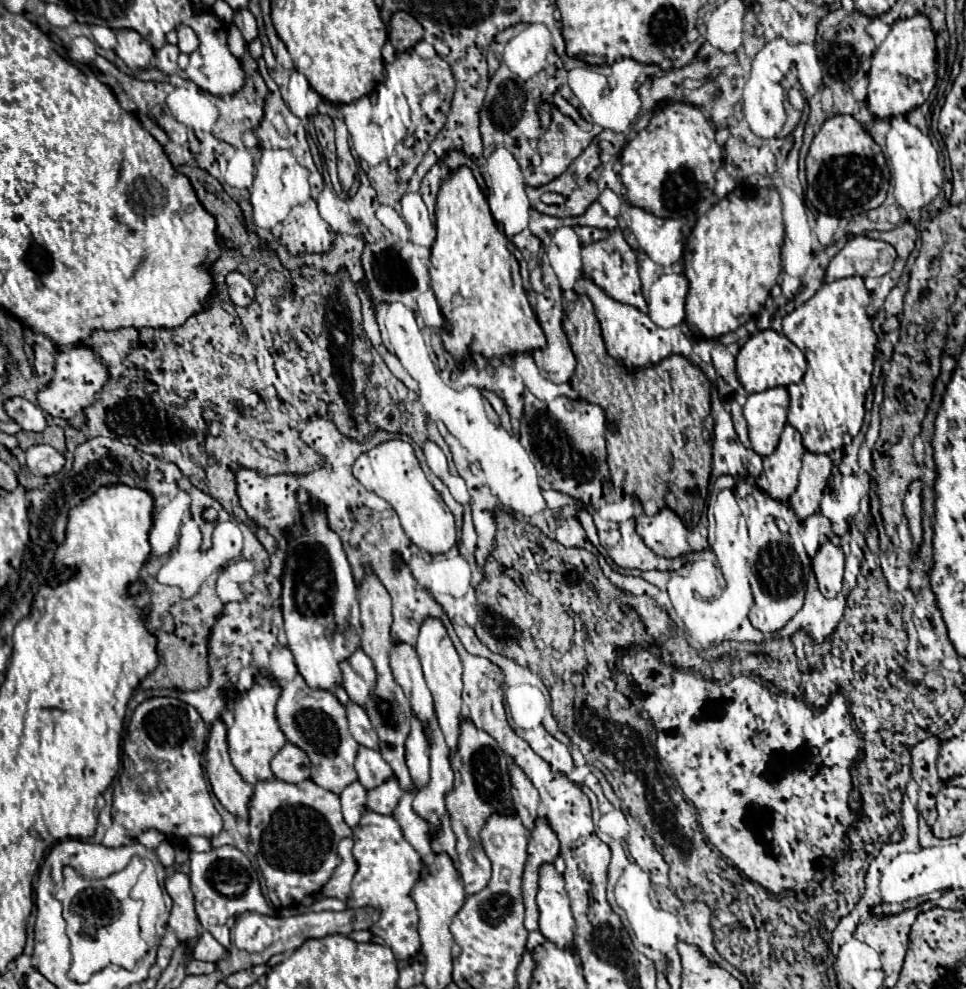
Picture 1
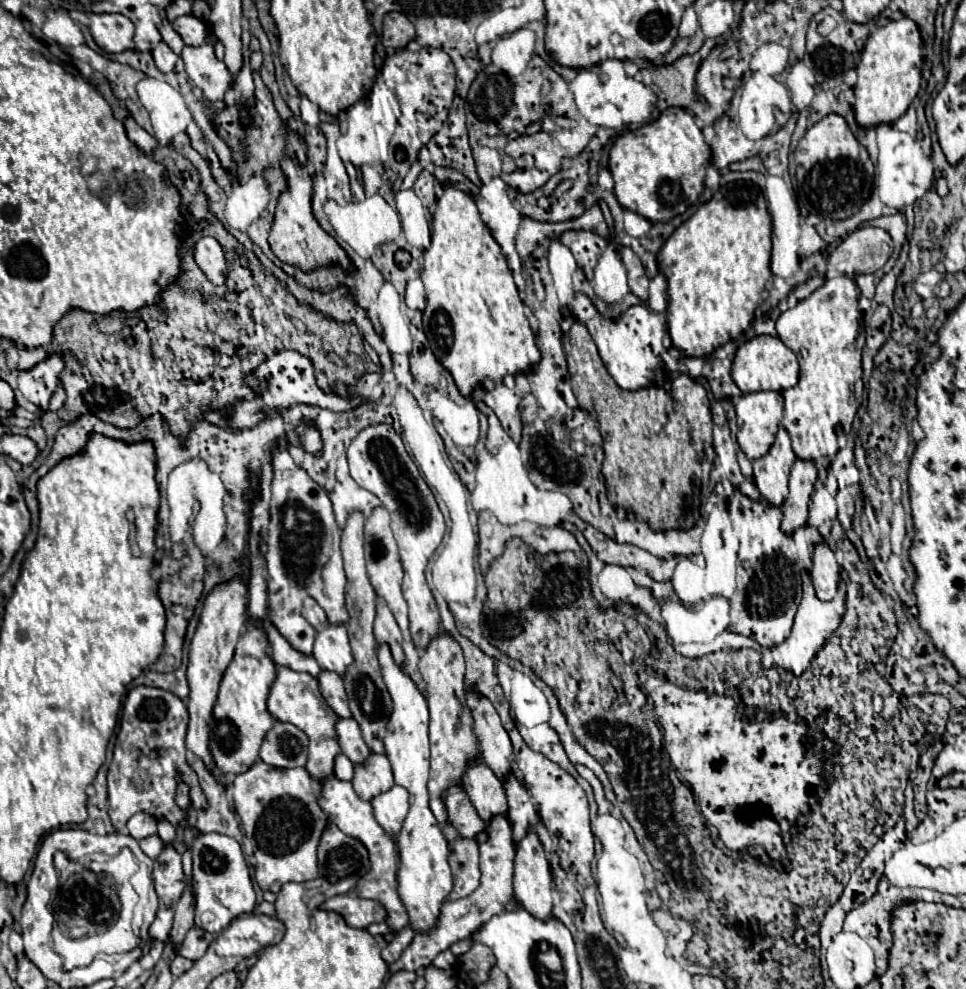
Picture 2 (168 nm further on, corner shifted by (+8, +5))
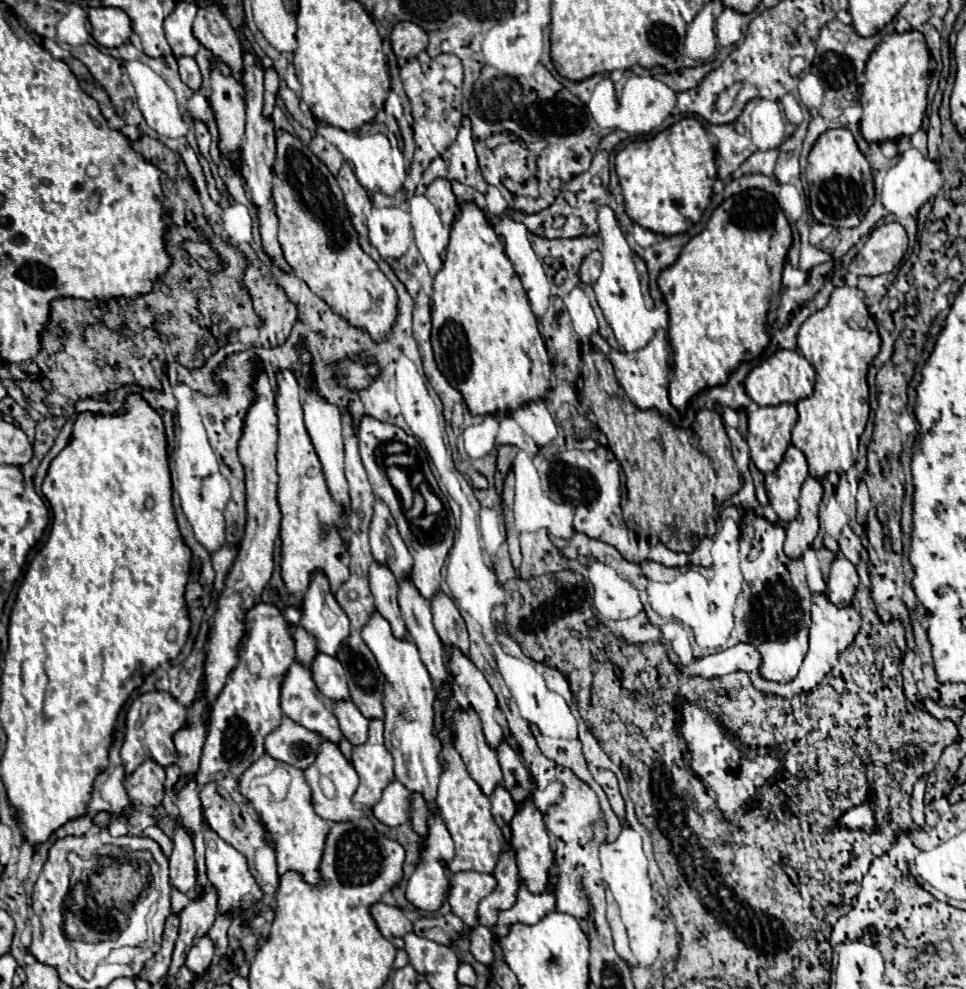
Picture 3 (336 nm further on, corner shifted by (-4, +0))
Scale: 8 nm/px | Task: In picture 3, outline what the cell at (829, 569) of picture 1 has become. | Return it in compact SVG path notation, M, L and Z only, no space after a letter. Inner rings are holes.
M839 555L831 563L831 573L829 573L829 583L827 583L825 595L839 609L849 607L853 601L857 585L859 585L859 575L857 575L853 563L847 561L843 555Z

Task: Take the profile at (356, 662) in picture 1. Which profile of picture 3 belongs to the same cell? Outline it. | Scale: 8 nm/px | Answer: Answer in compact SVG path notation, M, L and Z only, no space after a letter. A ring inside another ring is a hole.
M321 571L313 573L313 579L303 595L299 625L317 639L319 651L335 657L343 637L349 633L349 621L343 609L337 605L335 595L329 589L329 581Z

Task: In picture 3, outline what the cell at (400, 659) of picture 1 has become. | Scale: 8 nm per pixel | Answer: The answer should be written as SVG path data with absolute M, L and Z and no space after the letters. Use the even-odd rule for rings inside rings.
M377 561L369 565L369 587L375 597L375 607L391 623L391 629L395 629L395 637L403 637L403 633L407 631L403 625L403 617L399 617L395 585L397 585L395 575L387 565L381 565Z

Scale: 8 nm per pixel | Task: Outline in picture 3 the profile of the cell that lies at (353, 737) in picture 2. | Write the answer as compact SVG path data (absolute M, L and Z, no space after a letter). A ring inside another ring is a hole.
M335 701L333 703L333 715L341 723L339 727L341 727L343 735L353 745L361 745L363 741L367 741L369 721L359 713L355 703L351 703L351 701Z

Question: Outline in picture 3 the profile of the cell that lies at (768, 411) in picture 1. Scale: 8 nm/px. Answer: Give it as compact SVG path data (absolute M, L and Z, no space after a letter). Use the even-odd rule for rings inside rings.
M795 405L759 407L749 413L747 443L751 449L751 461L761 473L771 473L783 461L787 447L791 445L791 429L797 421Z

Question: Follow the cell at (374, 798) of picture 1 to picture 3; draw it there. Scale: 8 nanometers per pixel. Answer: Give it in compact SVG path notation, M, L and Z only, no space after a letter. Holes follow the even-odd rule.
M371 719L369 721L369 737L363 745L353 747L351 763L359 775L359 787L353 795L353 803L361 803L373 807L387 781L393 781L393 757L385 749L383 743L383 721Z

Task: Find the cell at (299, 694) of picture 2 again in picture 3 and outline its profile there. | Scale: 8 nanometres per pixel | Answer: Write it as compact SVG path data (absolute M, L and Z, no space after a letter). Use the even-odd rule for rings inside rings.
M297 661L287 669L281 685L281 709L295 723L301 723L309 731L315 731L329 741L339 743L343 737L329 705L325 705L317 695L309 669Z

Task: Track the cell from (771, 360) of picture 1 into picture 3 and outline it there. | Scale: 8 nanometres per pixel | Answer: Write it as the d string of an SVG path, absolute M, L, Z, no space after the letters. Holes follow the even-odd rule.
M777 351L773 357L765 359L761 365L757 365L745 379L747 395L761 407L797 403L805 397L811 397L813 387L815 387L815 371L813 371L811 363L797 351Z

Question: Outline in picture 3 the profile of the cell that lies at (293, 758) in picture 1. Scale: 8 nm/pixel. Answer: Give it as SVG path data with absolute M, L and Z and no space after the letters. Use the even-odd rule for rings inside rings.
M283 717L281 725L265 737L265 751L297 769L307 769L315 761L317 749L319 737L289 717Z

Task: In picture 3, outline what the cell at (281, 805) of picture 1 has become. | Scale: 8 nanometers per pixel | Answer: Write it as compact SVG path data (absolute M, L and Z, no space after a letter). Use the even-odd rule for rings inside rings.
M263 755L259 757L239 779L239 785L241 785L241 793L253 803L253 807L257 809L265 829L271 833L273 841L275 841L275 849L277 849L277 865L279 865L279 875L283 875L285 871L289 869L295 869L299 873L303 873L303 879L305 881L319 881L319 861L321 861L321 855L323 855L323 845L325 845L325 837L329 833L329 823L325 819L321 819L315 811L313 811L313 803L311 803L311 789L309 785L305 783L305 777L303 777L303 771L301 769L295 769L283 761L277 761L273 759L271 755ZM273 767L285 767L289 773L291 773L291 785L289 785L289 791L287 791L287 797L283 801L273 801L267 793L261 793L257 789L251 789L249 783L253 777L259 777L259 775L267 775L269 771L273 771Z

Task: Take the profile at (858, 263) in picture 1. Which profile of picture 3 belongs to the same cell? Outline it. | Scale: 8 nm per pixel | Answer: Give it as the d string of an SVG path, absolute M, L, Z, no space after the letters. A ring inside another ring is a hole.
M883 223L869 235L863 249L851 261L849 271L855 275L891 273L903 259L905 251L907 251L907 233L903 225Z

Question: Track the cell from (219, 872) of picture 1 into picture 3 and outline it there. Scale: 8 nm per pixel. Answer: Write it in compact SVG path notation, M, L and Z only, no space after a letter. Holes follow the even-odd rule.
M205 831L205 867L207 867L207 877L209 881L217 887L219 891L219 913L225 911L241 911L249 909L255 901L261 899L261 891L249 873L247 859L231 845L227 845L215 831Z

